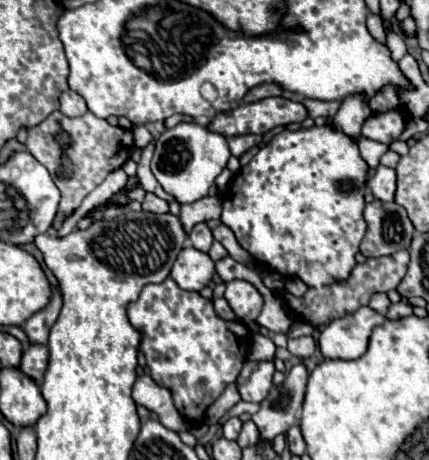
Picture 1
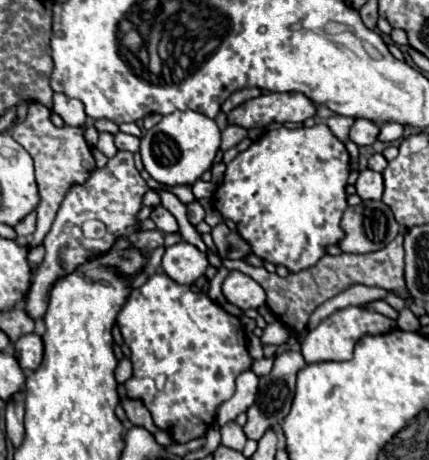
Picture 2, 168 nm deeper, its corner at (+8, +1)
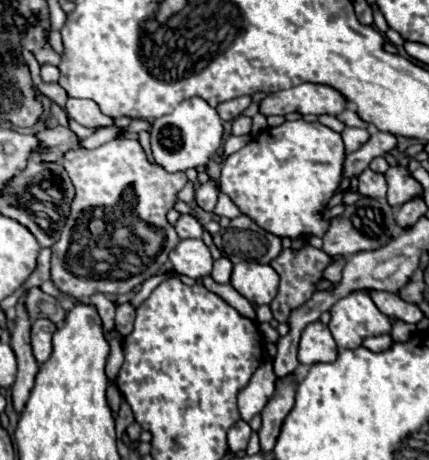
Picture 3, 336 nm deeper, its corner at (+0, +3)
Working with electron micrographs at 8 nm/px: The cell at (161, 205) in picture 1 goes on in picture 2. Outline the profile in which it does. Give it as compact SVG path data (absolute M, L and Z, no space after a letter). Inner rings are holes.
M156 206L150 218L152 218L152 220L156 222L156 226L158 226L162 232L166 232L166 234L178 234L178 232L180 232L176 218L174 218L164 206Z

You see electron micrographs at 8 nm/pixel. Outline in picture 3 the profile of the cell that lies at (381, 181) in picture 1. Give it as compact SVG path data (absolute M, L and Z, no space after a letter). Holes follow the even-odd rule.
M366 168L360 176L358 176L358 192L362 196L368 196L368 198L386 198L386 190L388 190L388 184L386 184L386 178L384 174L378 174L378 172L372 172L370 168Z

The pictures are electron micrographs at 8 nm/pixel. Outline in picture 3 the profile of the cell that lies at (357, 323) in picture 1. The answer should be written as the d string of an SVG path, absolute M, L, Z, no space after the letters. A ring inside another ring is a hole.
M312 322L304 328L300 338L300 350L298 360L306 366L312 366L316 362L332 362L338 356L338 346L332 338L332 332L326 324Z

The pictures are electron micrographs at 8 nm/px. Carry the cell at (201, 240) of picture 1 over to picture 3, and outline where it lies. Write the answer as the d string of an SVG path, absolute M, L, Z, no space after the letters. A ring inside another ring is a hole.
M212 182L208 184L202 184L198 190L196 190L196 202L202 210L206 212L212 212L214 206L216 206L216 198L218 198L218 190Z

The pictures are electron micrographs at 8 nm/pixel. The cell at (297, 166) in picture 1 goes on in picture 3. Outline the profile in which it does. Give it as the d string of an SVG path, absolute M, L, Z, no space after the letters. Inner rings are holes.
M284 122L250 140L222 164L220 188L260 228L278 238L322 238L328 232L328 202L336 194L344 172L344 140L320 122Z

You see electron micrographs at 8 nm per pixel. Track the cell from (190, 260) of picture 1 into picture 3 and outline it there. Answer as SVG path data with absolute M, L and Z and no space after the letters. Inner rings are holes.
M180 240L178 248L174 248L170 252L170 262L172 262L176 272L180 272L180 274L184 274L188 278L194 278L194 280L204 278L204 276L208 276L212 272L212 254L210 254L208 246L202 240Z

